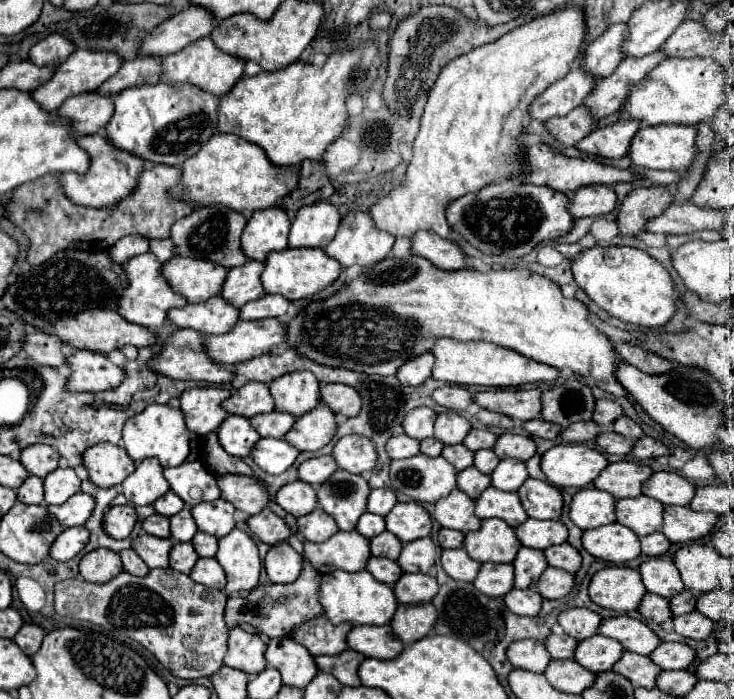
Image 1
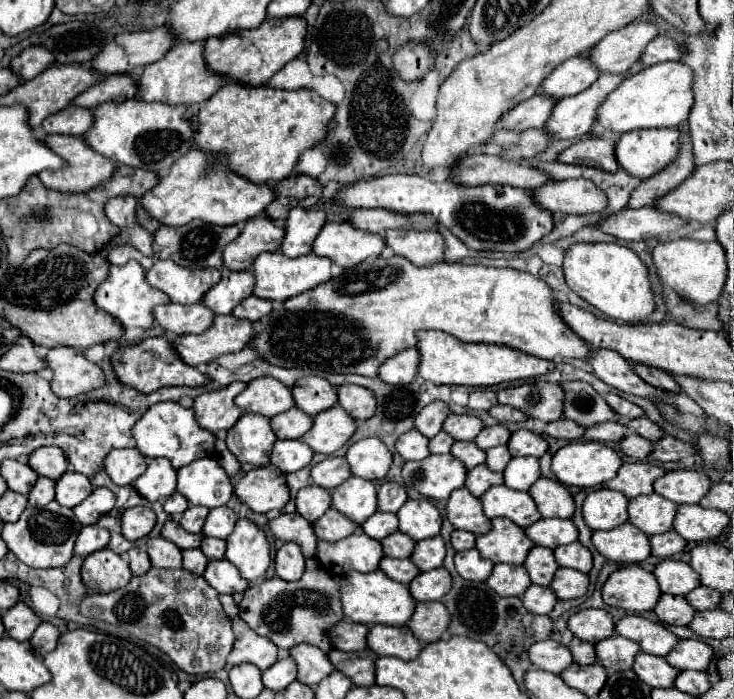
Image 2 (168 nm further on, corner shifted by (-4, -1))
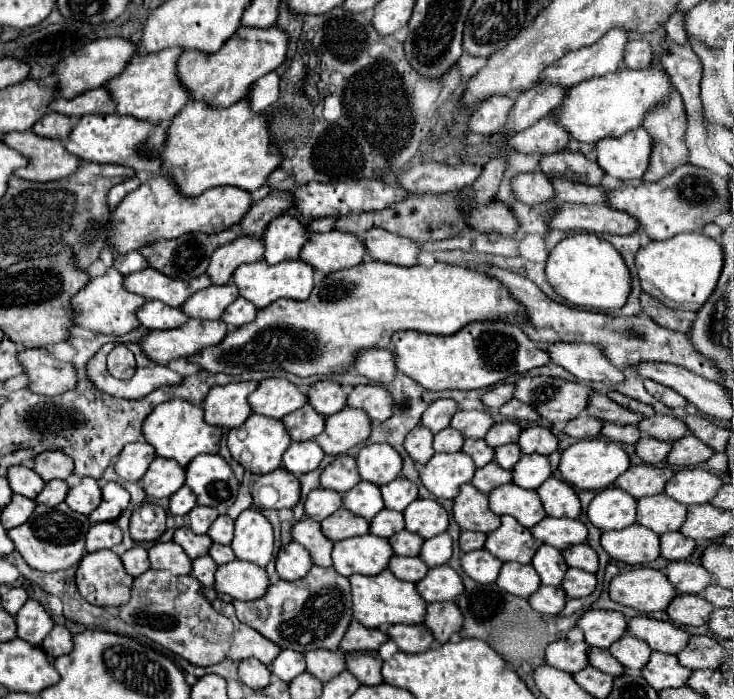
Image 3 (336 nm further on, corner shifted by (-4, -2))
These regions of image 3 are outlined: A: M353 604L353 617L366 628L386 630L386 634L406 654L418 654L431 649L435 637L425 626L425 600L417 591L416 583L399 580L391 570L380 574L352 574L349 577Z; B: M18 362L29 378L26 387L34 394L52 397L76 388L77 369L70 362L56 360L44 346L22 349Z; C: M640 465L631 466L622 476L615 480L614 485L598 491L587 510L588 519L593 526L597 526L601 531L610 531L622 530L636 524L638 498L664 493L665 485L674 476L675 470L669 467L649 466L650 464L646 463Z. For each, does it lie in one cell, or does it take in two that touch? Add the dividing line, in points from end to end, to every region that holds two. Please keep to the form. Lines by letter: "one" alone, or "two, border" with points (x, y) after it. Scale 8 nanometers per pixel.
A: two, border (424, 623), (394, 623), (386, 630)
B: one
C: two, border (614, 486), (624, 489), (637, 499)

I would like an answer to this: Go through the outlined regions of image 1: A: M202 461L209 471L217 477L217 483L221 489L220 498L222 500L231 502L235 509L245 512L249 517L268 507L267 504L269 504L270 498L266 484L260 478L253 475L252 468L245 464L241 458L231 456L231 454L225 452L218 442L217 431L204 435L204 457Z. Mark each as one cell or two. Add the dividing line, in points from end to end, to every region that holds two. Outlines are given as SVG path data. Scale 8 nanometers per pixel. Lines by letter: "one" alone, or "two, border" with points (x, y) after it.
A: two, border (253, 475), (225, 473), (217, 477)

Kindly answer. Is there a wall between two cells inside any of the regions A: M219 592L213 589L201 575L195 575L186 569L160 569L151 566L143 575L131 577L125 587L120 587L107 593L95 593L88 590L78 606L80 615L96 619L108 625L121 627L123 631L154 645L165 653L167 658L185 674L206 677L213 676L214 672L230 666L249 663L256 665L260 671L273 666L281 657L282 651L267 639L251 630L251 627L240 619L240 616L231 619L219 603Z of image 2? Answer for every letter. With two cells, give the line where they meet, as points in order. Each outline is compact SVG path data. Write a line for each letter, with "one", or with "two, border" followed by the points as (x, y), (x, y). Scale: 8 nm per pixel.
A: two, border (232, 619), (231, 628), (234, 639), (231, 650), (226, 657), (228, 666)

